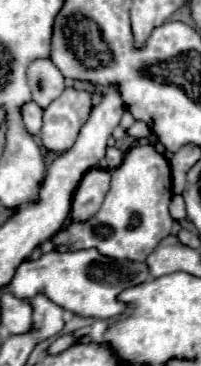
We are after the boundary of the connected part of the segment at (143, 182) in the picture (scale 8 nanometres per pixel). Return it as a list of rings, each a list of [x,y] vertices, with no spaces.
[[[136,145],[126,155],[120,167],[110,171],[110,189],[104,197],[100,211],[86,223],[70,223],[64,231],[52,237],[58,251],[70,249],[98,249],[102,255],[112,259],[144,261],[152,249],[170,235],[174,219],[168,213],[172,199],[172,177],[170,165],[154,145]]]

